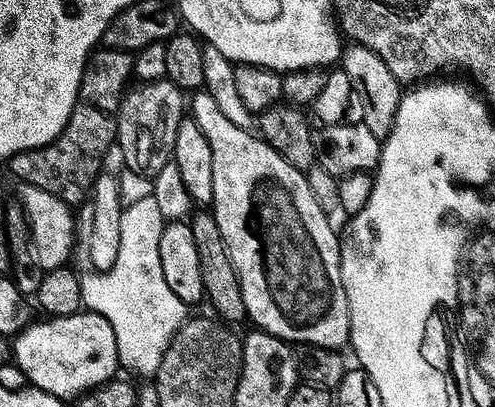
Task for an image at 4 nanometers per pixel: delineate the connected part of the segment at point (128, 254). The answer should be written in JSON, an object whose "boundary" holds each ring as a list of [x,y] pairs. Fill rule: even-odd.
{"boundary":[[[152,198],[140,200],[131,210],[125,211],[121,222],[122,246],[118,250],[118,262],[106,273],[95,270],[85,271],[81,275],[84,306],[89,312],[97,312],[102,318],[114,326],[114,338],[118,338],[120,363],[125,369],[137,372],[140,376],[155,377],[156,371],[162,366],[162,358],[166,350],[172,345],[180,327],[186,322],[186,305],[170,290],[170,285],[162,274],[162,254],[160,243],[164,233],[166,221],[160,216],[159,208]]]}

